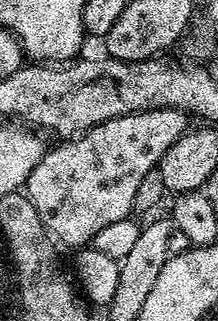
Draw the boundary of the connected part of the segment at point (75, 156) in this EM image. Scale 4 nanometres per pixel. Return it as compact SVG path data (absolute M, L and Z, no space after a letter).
M147 110L136 114L118 116L114 120L106 120L97 126L91 126L74 138L61 141L60 146L45 149L38 160L34 172L30 172L26 183L26 197L34 204L42 224L57 243L65 242L73 248L87 247L106 224L114 224L114 220L122 220L133 213L136 205L138 184L151 170L160 165L160 157L189 129L189 115L180 110Z

